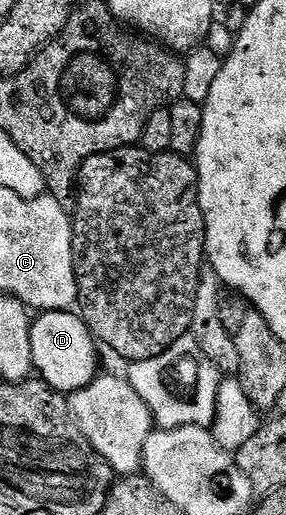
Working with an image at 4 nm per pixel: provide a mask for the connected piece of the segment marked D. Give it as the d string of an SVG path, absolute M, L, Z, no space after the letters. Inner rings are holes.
M74 311L39 312L31 321L29 343L32 347L32 366L38 379L45 381L55 392L70 394L81 390L92 384L100 371L97 341L82 315Z

